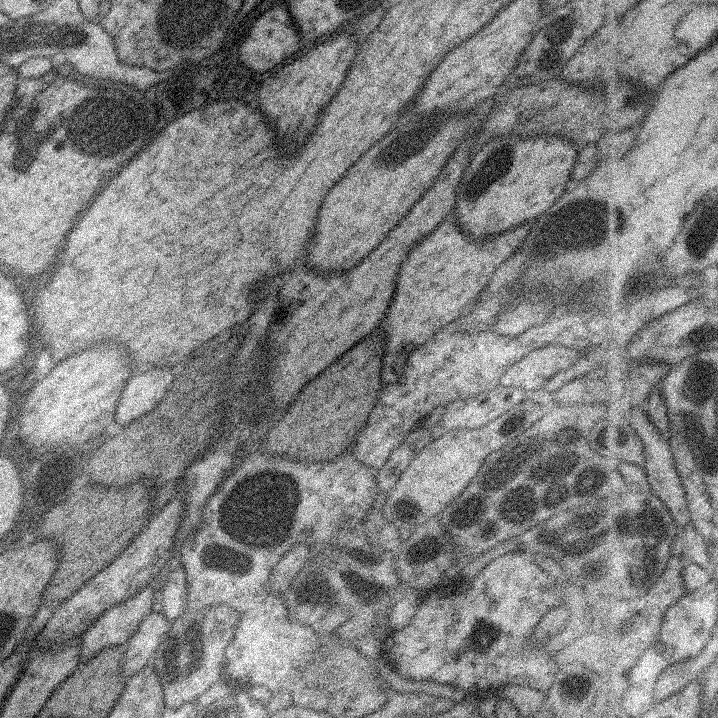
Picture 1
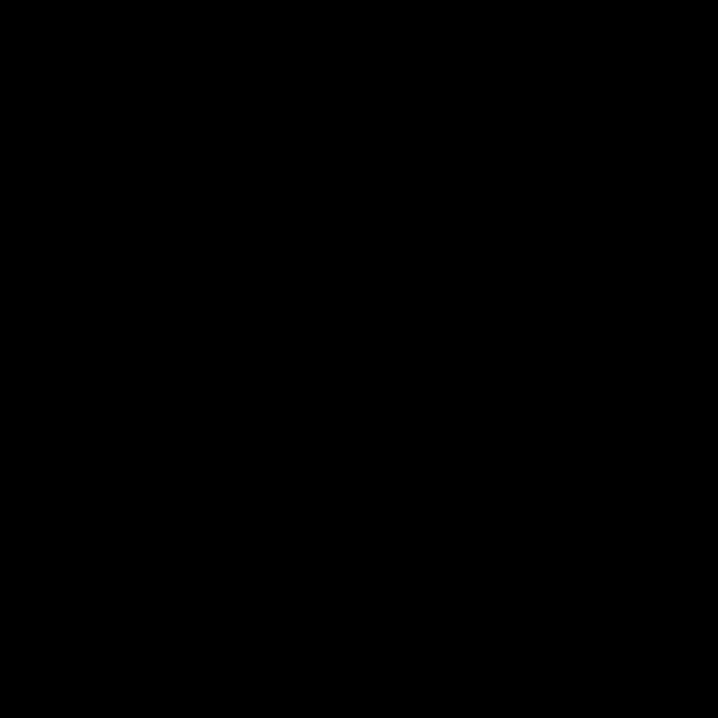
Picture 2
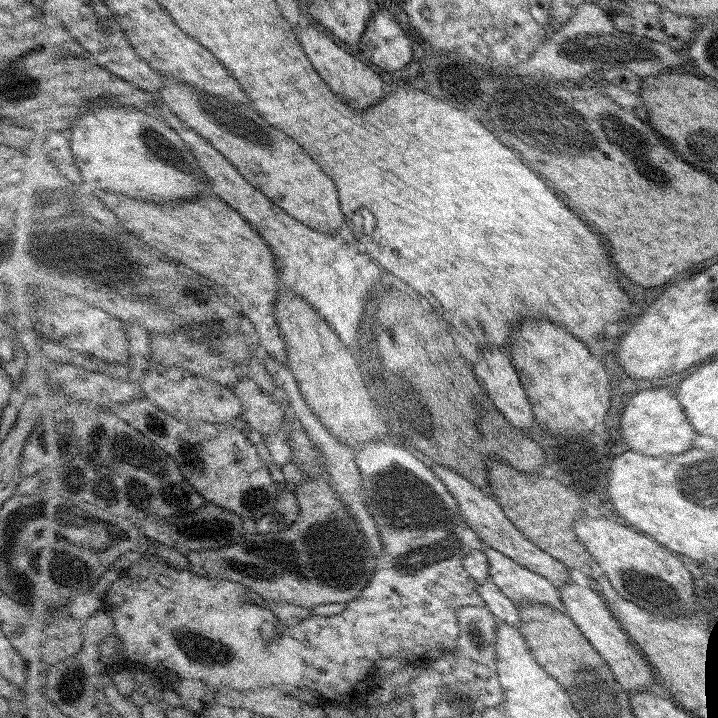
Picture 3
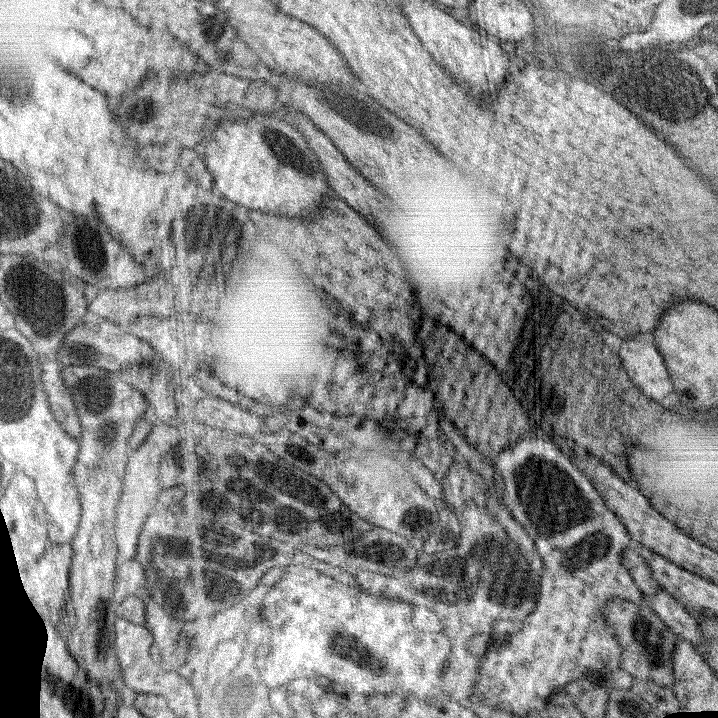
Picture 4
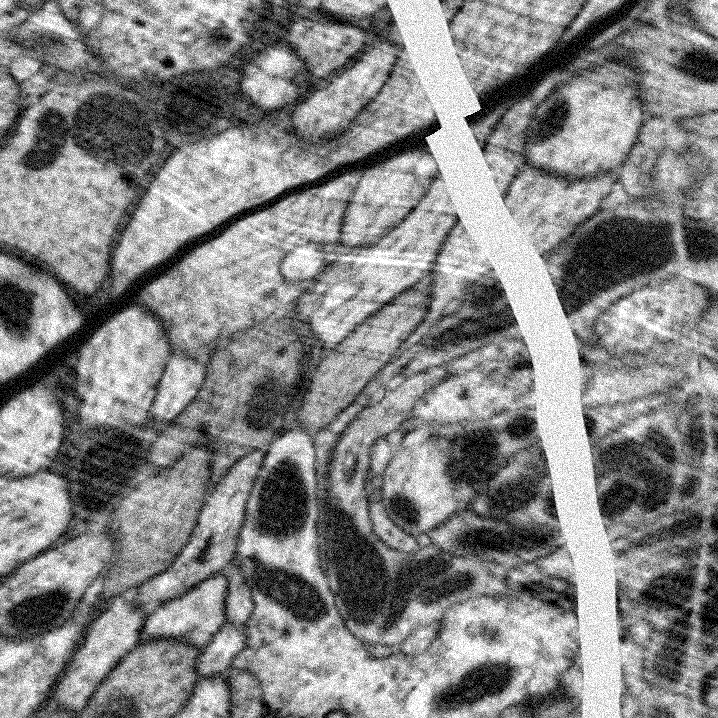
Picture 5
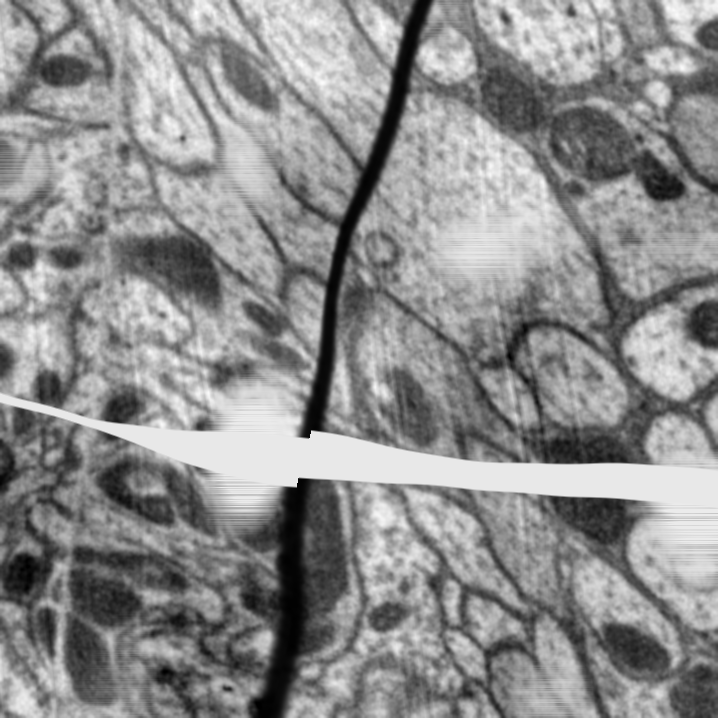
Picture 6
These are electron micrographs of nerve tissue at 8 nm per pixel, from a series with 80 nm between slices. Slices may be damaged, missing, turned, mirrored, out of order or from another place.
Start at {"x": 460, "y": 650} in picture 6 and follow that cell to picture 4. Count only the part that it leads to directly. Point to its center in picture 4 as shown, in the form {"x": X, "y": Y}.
{"x": 684, "y": 626}

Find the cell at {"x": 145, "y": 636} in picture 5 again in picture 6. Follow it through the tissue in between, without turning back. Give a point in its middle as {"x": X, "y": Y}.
{"x": 487, "y": 622}

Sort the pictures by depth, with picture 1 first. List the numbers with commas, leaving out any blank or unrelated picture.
1, 4, 3, 5, 6

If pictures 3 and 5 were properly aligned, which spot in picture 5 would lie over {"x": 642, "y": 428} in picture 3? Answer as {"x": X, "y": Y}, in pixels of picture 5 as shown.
{"x": 31, "y": 441}

